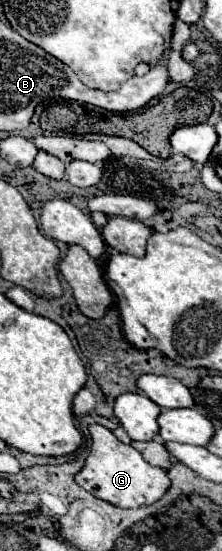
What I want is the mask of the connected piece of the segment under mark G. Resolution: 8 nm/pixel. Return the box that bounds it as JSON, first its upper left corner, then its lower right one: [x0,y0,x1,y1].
[76,425,170,507]

